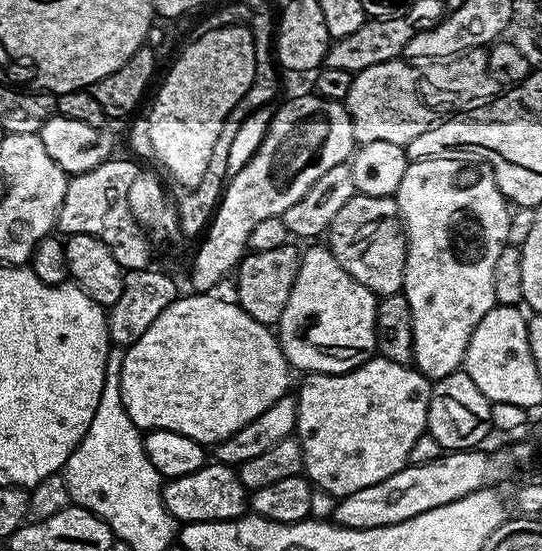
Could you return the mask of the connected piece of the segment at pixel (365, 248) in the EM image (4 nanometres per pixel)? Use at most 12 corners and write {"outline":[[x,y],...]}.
{"outline":[[355,193],[331,254],[376,296],[402,291],[407,231],[394,197]]}

